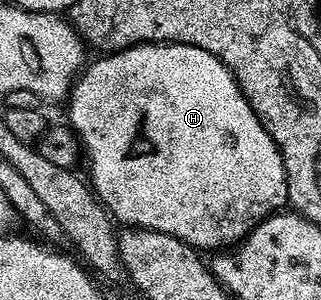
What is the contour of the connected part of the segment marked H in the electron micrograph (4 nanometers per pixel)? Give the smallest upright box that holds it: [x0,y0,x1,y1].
[67,42,289,250]

